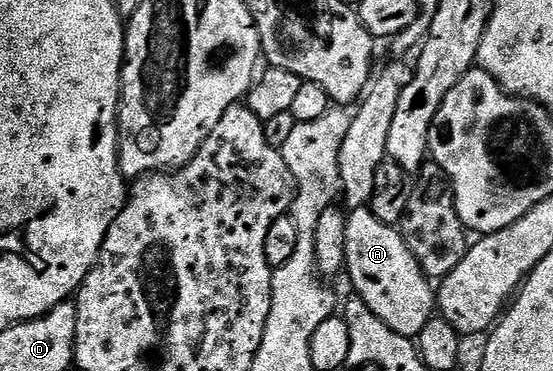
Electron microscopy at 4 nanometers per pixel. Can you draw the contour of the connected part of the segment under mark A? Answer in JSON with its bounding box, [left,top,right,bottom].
[346,207,437,337]

